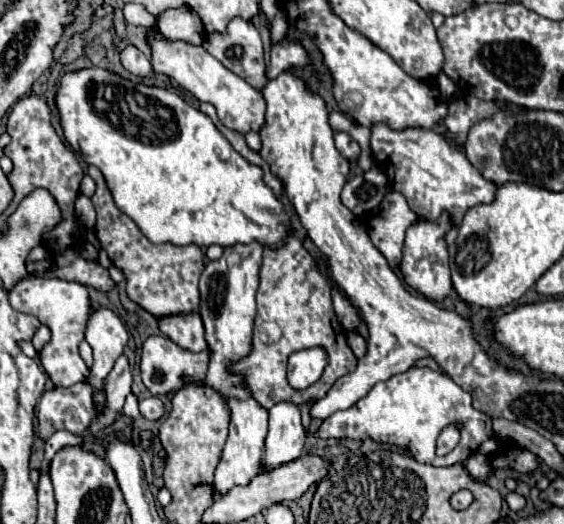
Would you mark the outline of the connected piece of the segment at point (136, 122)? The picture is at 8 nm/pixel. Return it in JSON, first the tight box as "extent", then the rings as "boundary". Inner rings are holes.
{"extent":[55,66,289,248],"boundary":[[[93,66],[65,74],[55,104],[71,148],[85,154],[85,162],[95,164],[103,172],[117,208],[125,212],[151,242],[171,242],[177,246],[197,244],[205,248],[219,244],[225,248],[257,240],[265,246],[281,244],[281,236],[287,234],[289,216],[285,214],[283,204],[273,196],[271,188],[265,186],[261,168],[237,154],[225,136],[217,132],[209,116],[185,104],[177,94],[163,88],[149,88],[145,84],[133,86],[133,82]],[[99,84],[113,88],[107,112],[97,112],[93,106],[95,88]]]}

